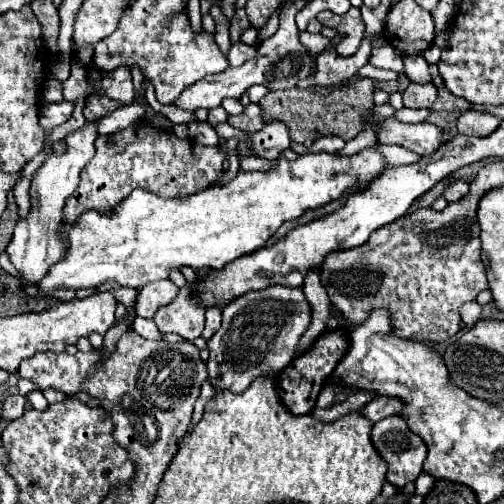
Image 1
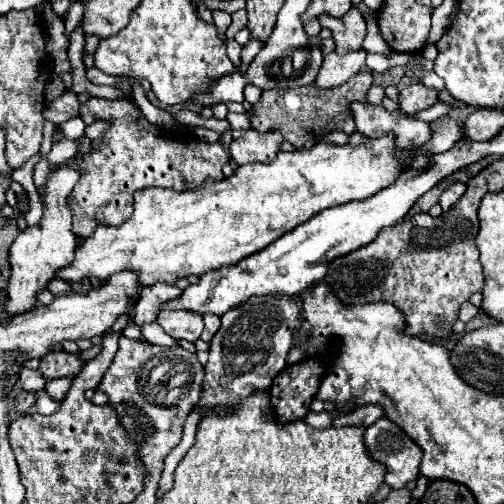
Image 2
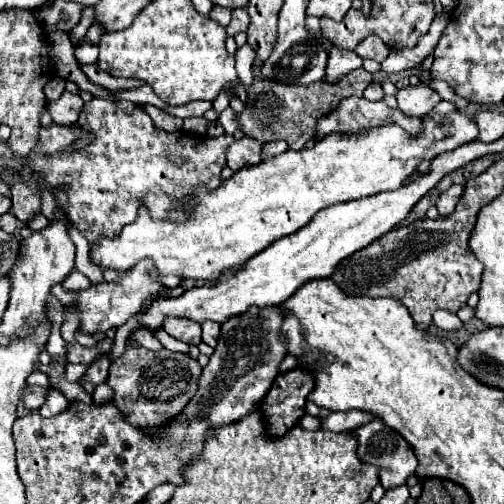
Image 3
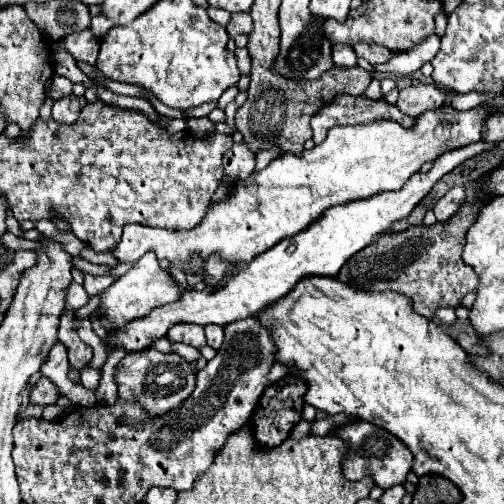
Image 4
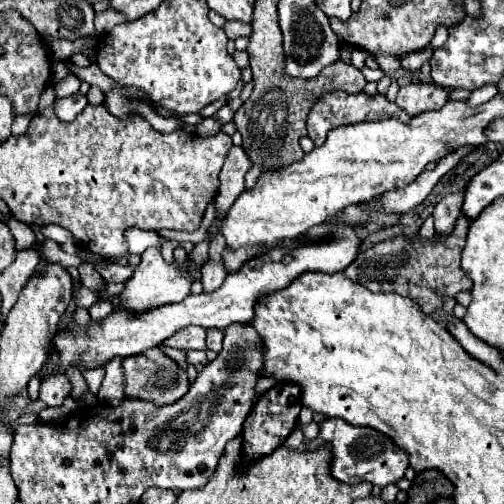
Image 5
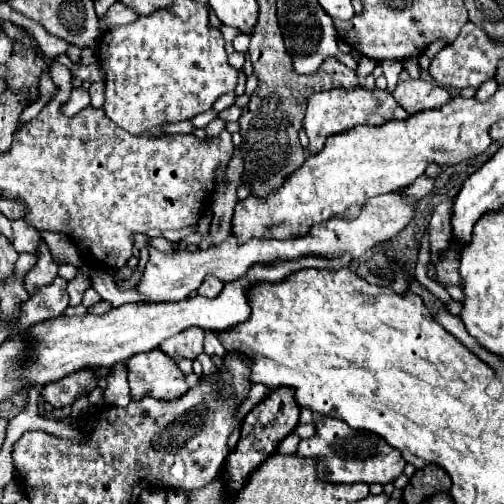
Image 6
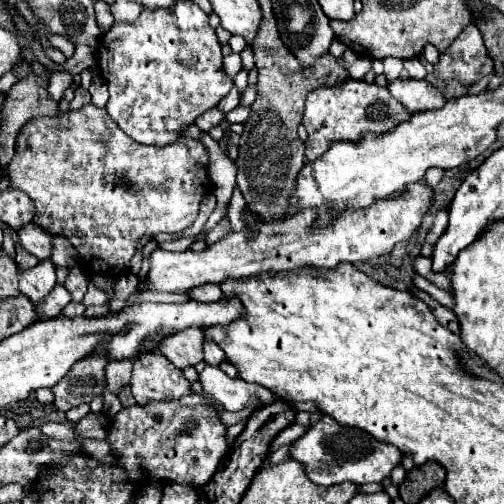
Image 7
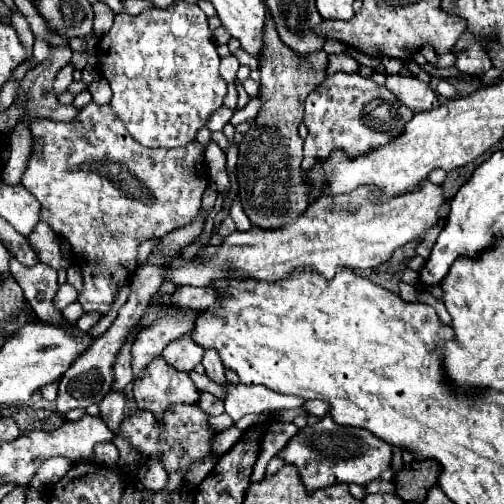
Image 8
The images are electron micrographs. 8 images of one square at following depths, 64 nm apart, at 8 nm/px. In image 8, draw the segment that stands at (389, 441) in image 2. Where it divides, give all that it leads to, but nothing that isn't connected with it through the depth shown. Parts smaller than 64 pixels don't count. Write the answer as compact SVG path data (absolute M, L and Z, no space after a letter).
M326 414L316 424L302 428L280 452L280 456L284 458L284 462L294 464L298 468L308 492L312 492L316 488L334 486L340 482L368 484L380 478L380 474L386 472L392 464L392 450L394 448L388 442L378 440L368 430L340 428L340 424L336 424L332 416Z

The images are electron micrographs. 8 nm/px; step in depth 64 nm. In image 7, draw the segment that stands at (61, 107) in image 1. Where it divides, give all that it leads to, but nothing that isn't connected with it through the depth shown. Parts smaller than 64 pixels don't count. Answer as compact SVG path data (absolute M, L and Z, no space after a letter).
M78 86L76 90L74 90L74 100L70 102L70 110L74 112L74 110L80 110L84 104L88 104L90 102L90 94L88 94L88 90L84 90L82 86Z

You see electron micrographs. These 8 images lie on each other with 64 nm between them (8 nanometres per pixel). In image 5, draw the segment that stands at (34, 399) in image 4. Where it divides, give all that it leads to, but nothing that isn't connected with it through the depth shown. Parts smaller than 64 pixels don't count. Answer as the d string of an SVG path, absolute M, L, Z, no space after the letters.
M50 374L42 378L38 400L42 400L46 406L60 406L70 390L70 380L64 374Z

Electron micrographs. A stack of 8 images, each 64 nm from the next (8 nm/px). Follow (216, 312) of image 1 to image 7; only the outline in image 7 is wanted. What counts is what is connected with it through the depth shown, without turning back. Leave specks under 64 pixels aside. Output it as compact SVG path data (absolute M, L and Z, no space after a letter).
M212 340L204 342L204 362L218 366L224 360L224 352L220 346L216 346Z

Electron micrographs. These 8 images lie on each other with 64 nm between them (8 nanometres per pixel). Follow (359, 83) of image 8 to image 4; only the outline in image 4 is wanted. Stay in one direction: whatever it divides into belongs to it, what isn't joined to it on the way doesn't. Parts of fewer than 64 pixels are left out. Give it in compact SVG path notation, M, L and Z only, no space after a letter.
M338 94L332 104L324 106L312 118L314 142L320 144L326 138L326 132L334 126L340 126L340 124L356 126L356 124L376 122L376 120L398 120L404 128L410 128L416 122L416 118L402 114L396 105L388 104L384 98L370 100L366 96Z

